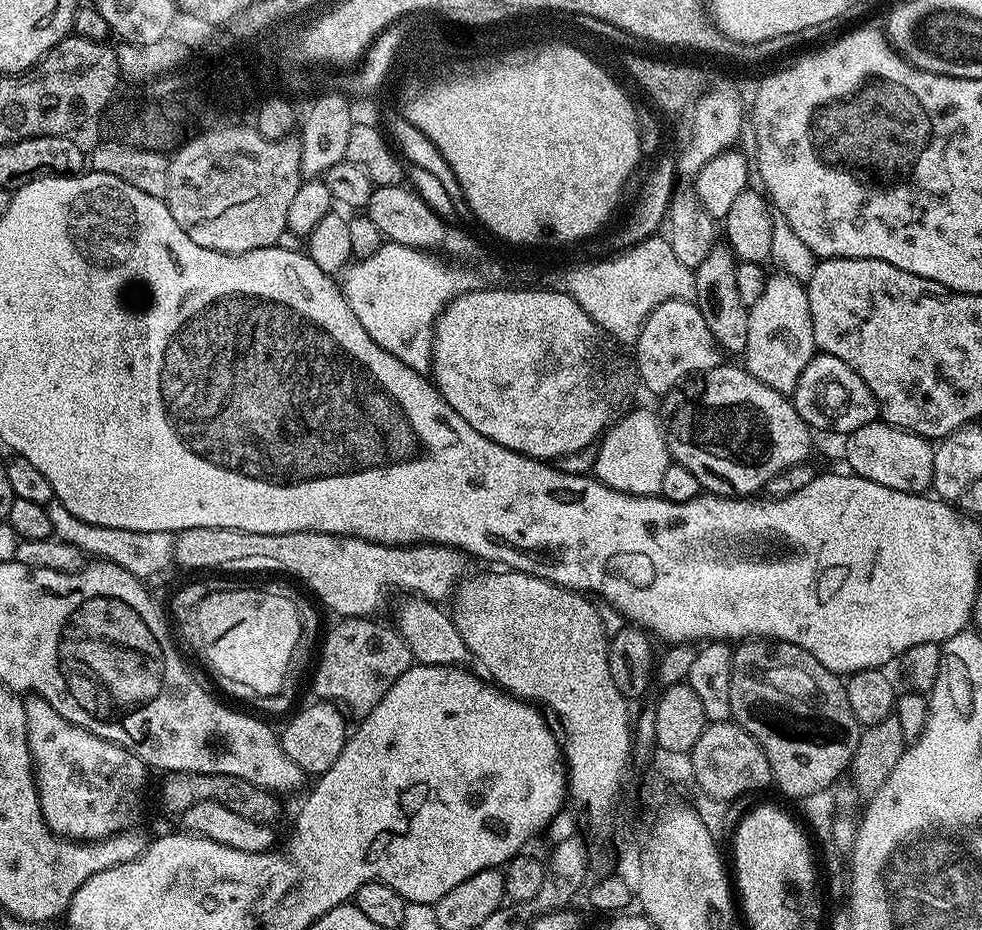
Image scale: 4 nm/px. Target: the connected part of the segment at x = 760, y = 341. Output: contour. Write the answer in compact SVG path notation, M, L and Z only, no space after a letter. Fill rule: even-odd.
M783 270L775 274L777 276L768 276L758 302L748 308L749 329L742 364L751 376L758 378L758 382L766 382L766 386L790 394L818 349L814 342L814 322L810 318L807 287Z

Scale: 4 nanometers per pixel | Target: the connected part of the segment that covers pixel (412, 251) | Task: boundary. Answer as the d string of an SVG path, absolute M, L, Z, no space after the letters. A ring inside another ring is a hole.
M384 242L380 249L365 260L356 260L343 273L342 291L348 300L350 310L358 314L358 322L366 326L366 334L382 346L394 358L406 362L415 372L424 374L432 367L432 337L436 327L436 317L443 312L451 298L444 296L444 288L436 288L436 284L450 282L450 262L435 260L435 255L418 248L407 248L404 244Z

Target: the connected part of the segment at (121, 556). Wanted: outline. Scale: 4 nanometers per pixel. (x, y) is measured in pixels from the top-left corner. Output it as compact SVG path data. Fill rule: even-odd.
M53 499L47 505L52 526L52 536L62 542L72 543L82 553L92 558L109 560L111 564L122 566L122 570L130 570L137 578L147 581L158 570L169 567L173 563L176 551L176 536L171 532L143 532L142 530L114 530L110 526L94 526L90 522L82 522L82 518L74 518L62 502Z

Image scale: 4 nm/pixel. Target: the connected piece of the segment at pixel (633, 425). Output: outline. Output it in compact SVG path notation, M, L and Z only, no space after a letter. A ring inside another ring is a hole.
M636 408L623 416L624 413L598 441L595 479L616 492L631 496L659 496L666 466L674 462L668 452L668 439L664 437L661 417L657 409L655 412L652 408Z

